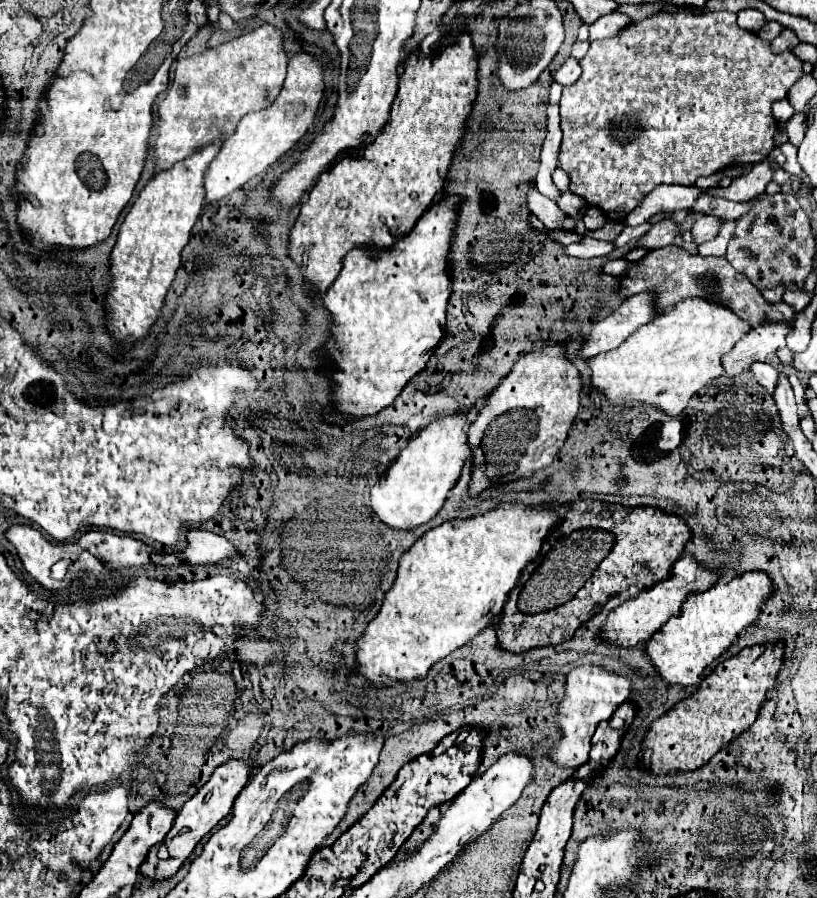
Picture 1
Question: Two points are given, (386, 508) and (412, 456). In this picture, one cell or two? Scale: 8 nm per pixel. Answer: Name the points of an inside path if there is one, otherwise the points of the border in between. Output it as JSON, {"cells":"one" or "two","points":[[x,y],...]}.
{"cells":"one","points":[[406,473]]}

